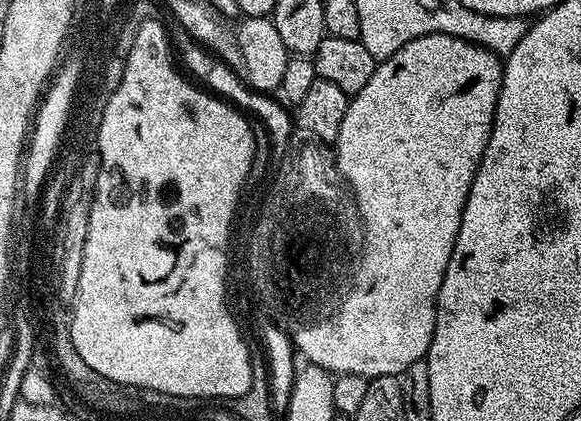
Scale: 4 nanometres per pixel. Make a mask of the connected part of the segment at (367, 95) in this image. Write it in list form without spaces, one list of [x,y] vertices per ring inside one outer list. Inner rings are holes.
[[[426,35],[401,45],[401,49],[393,53],[393,57],[382,60],[376,66],[373,77],[365,81],[365,89],[350,96],[345,121],[341,121],[341,133],[333,144],[333,160],[334,165],[339,168],[340,175],[344,179],[350,177],[351,182],[355,183],[355,191],[361,196],[359,201],[363,203],[363,220],[369,241],[365,245],[363,275],[357,277],[357,293],[353,297],[351,311],[343,314],[336,324],[330,324],[328,328],[313,329],[306,334],[302,339],[301,349],[302,358],[306,362],[316,363],[321,369],[335,375],[363,375],[370,381],[382,375],[402,376],[403,371],[409,369],[409,365],[413,365],[413,361],[426,356],[435,328],[435,306],[439,286],[445,277],[445,269],[449,265],[457,233],[461,229],[461,217],[465,201],[469,197],[469,189],[473,185],[479,162],[485,153],[485,145],[489,145],[489,133],[493,129],[502,80],[503,63],[500,56],[488,51],[487,48],[452,35]]]

